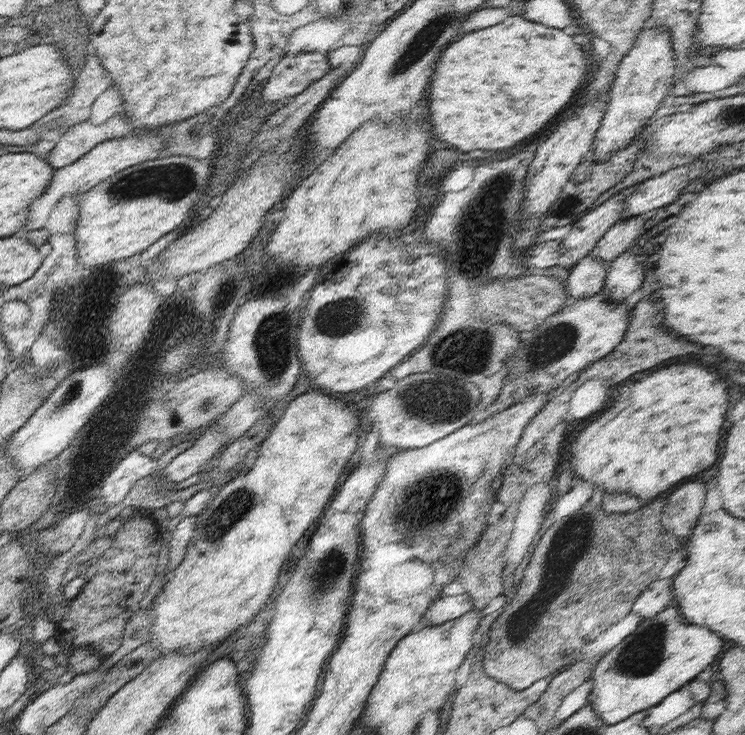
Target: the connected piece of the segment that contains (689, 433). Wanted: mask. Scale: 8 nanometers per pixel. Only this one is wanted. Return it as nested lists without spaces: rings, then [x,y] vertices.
[[[672,364],[624,388],[622,394],[626,394],[622,396],[626,398],[624,408],[614,402],[604,418],[600,414],[574,438],[568,460],[574,477],[602,486],[606,492],[626,492],[630,486],[630,492],[646,502],[716,462],[720,430],[728,412],[728,388],[716,372],[680,364],[678,384],[676,364]]]

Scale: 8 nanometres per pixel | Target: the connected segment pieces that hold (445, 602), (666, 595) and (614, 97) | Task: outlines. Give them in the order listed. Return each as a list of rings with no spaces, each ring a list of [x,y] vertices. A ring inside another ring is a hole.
[[[468,593],[456,596],[439,597],[431,603],[424,613],[422,620],[413,628],[414,631],[422,630],[424,627],[438,626],[445,622],[454,620],[466,614],[473,608],[473,602]]]
[[[673,577],[656,579],[651,582],[635,600],[632,612],[640,615],[642,620],[660,614],[673,599]]]
[[[646,26],[640,31],[632,48],[620,61],[609,89],[607,109],[596,131],[596,141],[589,152],[590,160],[600,165],[641,136],[644,124],[650,122],[653,114],[664,103],[664,97],[674,88],[675,81],[672,78],[677,63],[674,54],[671,30]]]

